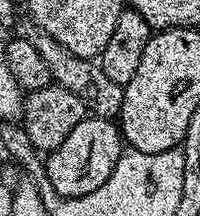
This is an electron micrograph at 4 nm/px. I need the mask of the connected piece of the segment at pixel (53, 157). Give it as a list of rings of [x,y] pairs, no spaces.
[[[87,116],[68,132],[63,142],[57,143],[45,159],[46,175],[56,188],[61,198],[79,198],[88,196],[88,192],[96,192],[108,176],[112,176],[112,168],[116,168],[116,160],[120,160],[124,149],[124,139],[117,121],[109,118],[96,118]]]

